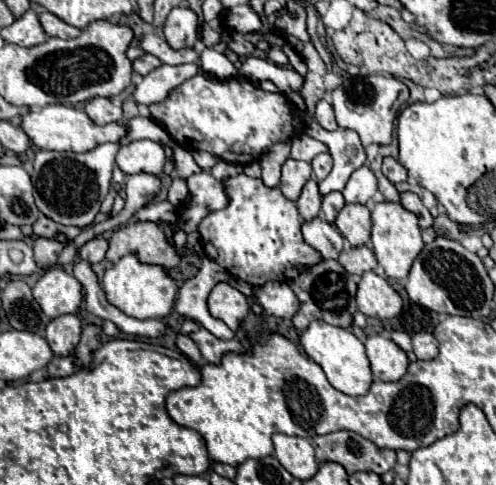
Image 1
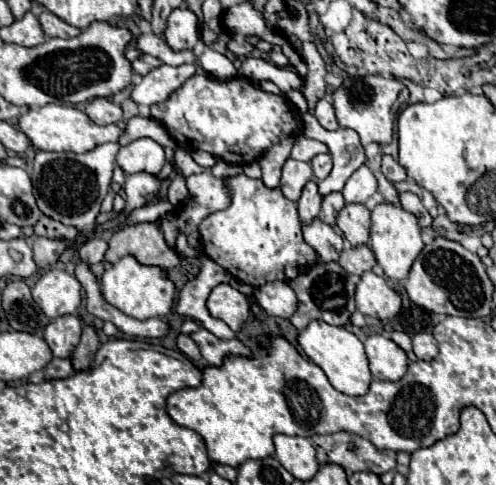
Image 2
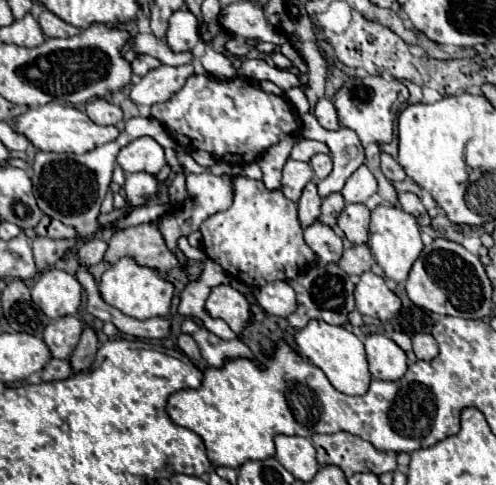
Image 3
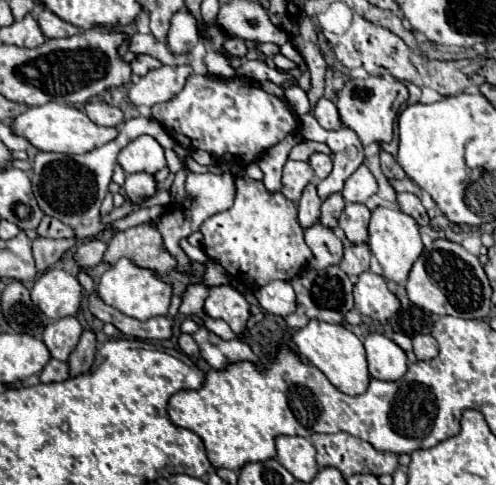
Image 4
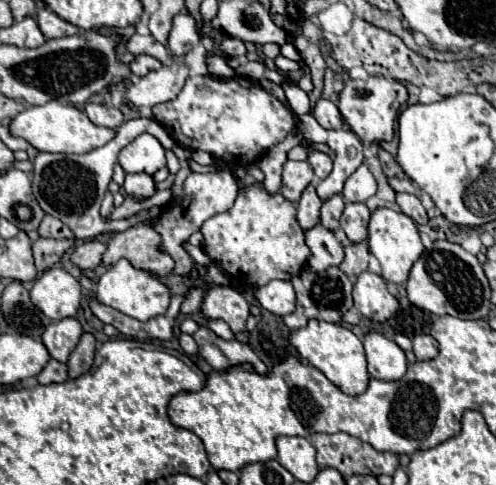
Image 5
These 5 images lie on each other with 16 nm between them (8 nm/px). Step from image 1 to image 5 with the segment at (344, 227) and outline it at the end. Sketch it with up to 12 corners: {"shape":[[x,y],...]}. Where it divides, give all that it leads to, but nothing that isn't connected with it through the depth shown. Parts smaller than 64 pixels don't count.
{"shape":[[348,202],[340,228],[350,242],[368,238],[370,210],[366,204]]}

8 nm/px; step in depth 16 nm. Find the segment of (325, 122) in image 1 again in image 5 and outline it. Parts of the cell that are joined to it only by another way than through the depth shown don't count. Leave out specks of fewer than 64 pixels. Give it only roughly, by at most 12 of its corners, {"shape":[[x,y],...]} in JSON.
{"shape":[[320,98],[312,110],[328,130],[346,128],[334,102]]}

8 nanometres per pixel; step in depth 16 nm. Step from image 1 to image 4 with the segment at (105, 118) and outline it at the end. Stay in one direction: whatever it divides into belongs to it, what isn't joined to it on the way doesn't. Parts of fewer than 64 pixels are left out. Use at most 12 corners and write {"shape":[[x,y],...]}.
{"shape":[[100,100],[86,104],[98,126],[120,126],[122,110]]}

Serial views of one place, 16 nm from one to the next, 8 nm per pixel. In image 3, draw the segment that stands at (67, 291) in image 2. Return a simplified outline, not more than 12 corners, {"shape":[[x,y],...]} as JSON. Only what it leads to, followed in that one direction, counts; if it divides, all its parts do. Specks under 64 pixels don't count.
{"shape":[[52,268],[32,286],[48,318],[76,314],[82,286]]}

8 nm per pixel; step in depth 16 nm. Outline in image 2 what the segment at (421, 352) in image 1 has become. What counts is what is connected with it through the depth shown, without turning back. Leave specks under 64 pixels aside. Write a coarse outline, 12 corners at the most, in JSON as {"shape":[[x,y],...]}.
{"shape":[[418,332],[411,339],[418,360],[438,356],[432,334]]}

